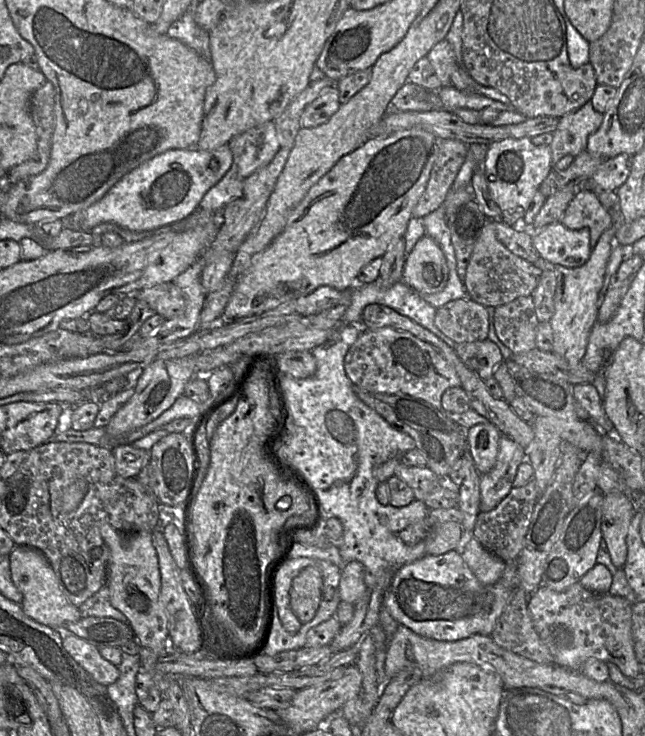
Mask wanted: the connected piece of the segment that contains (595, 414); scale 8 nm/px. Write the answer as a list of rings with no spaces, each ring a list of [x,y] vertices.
[[[592,383],[573,385],[573,396],[588,412],[590,422],[600,434],[614,434],[613,426],[604,411],[603,403]]]

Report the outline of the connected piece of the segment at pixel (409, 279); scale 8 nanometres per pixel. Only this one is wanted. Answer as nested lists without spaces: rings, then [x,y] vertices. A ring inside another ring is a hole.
[[[423,235],[405,258],[401,281],[419,294],[440,292],[446,285],[445,256],[434,239]]]

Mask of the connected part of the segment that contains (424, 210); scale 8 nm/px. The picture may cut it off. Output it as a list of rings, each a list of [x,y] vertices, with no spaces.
[[[435,139],[435,160],[425,190],[412,209],[412,217],[423,218],[439,208],[463,165],[468,145],[454,139]]]

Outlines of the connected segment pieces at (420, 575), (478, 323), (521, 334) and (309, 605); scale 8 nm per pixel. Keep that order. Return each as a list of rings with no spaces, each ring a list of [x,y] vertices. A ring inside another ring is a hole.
[[[454,549],[441,555],[425,555],[397,569],[384,593],[382,605],[399,625],[407,627],[421,637],[435,641],[455,641],[472,635],[490,635],[510,592],[518,585],[515,564],[506,564],[501,577],[494,584],[480,583],[458,550]]]
[[[471,299],[452,300],[437,308],[434,324],[456,344],[482,341],[488,334],[486,307]]]
[[[531,296],[518,297],[494,309],[495,333],[512,355],[536,348],[538,323]]]
[[[305,567],[291,583],[290,607],[301,625],[315,616],[323,594],[323,581],[317,568]]]

